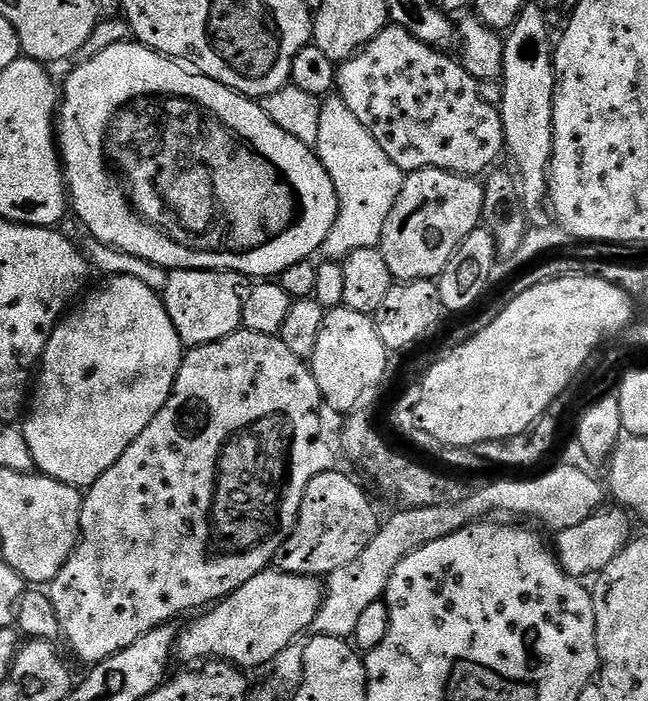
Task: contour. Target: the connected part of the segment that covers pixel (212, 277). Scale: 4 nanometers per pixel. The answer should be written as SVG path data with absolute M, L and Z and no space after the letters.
M177 268L168 273L162 299L181 344L188 348L197 348L200 344L226 338L241 327L245 295L246 280L239 272Z

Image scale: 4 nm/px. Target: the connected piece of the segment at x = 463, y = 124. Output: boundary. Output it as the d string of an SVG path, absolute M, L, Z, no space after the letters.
M405 28L382 29L362 51L343 61L336 69L335 91L405 174L437 168L476 178L481 175L479 172L487 173L505 151L500 109L483 100L478 81L467 73L459 59L451 60L445 51L418 42Z

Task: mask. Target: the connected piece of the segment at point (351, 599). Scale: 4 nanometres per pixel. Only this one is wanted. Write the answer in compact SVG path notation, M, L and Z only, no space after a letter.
M564 464L561 468L552 468L545 476L536 476L533 480L500 480L497 484L488 484L485 488L473 491L466 499L457 504L442 504L438 506L426 506L425 508L404 508L396 510L389 520L385 519L379 530L370 538L370 546L354 558L354 562L346 562L338 570L334 570L326 577L324 584L324 601L322 602L318 614L314 618L311 631L316 634L350 634L354 626L358 626L358 618L366 611L366 606L370 602L381 599L390 582L390 574L394 574L394 569L402 558L406 558L414 550L418 550L423 544L434 542L438 538L446 538L458 530L462 530L466 525L473 523L485 514L500 514L496 512L513 512L513 517L524 518L520 516L529 516L532 520L541 520L546 527L551 530L569 528L578 526L578 522L586 522L586 518L599 512L606 500L606 488L603 483L600 484L588 472L583 472L580 468L575 468L572 464Z

